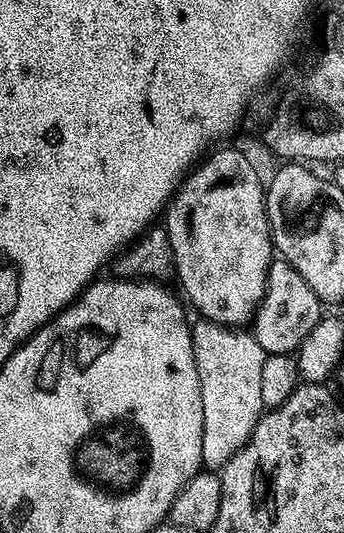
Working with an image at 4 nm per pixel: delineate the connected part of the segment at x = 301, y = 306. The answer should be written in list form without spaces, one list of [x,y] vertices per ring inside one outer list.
[[[279,257],[274,260],[267,274],[267,288],[263,294],[259,308],[255,310],[253,334],[261,349],[268,355],[291,355],[302,343],[302,339],[320,321],[321,301],[309,289],[305,277],[293,269],[286,259]]]

